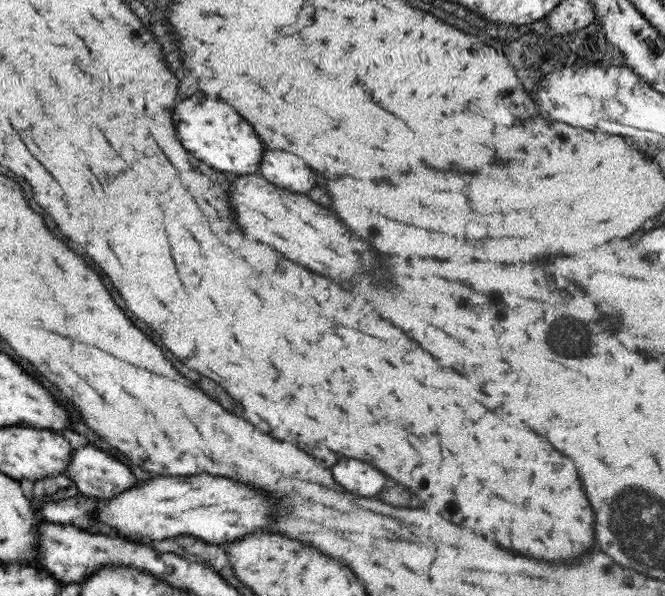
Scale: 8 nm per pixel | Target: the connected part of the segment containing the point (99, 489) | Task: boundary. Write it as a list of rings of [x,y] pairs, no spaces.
[[[77,445],[72,446],[71,459],[69,459],[63,475],[75,484],[75,488],[81,496],[95,499],[109,499],[109,497],[113,497],[135,485],[135,478],[131,476],[131,472],[123,464],[119,464],[109,454],[105,454],[101,450],[95,450],[91,446],[85,446],[85,448]]]

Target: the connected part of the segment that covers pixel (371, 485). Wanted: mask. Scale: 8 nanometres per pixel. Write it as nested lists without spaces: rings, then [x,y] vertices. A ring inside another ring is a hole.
[[[343,458],[335,462],[331,472],[333,472],[333,480],[339,486],[343,486],[349,492],[361,494],[361,496],[373,496],[385,484],[385,478],[381,472],[377,472],[365,462],[351,460],[351,458]]]

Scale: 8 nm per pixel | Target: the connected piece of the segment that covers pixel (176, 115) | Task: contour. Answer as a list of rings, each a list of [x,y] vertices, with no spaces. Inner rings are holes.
[[[197,92],[175,104],[171,112],[171,122],[183,148],[207,166],[233,174],[257,172],[257,164],[261,160],[261,142],[251,130],[251,126],[241,116],[231,112],[227,104]]]

